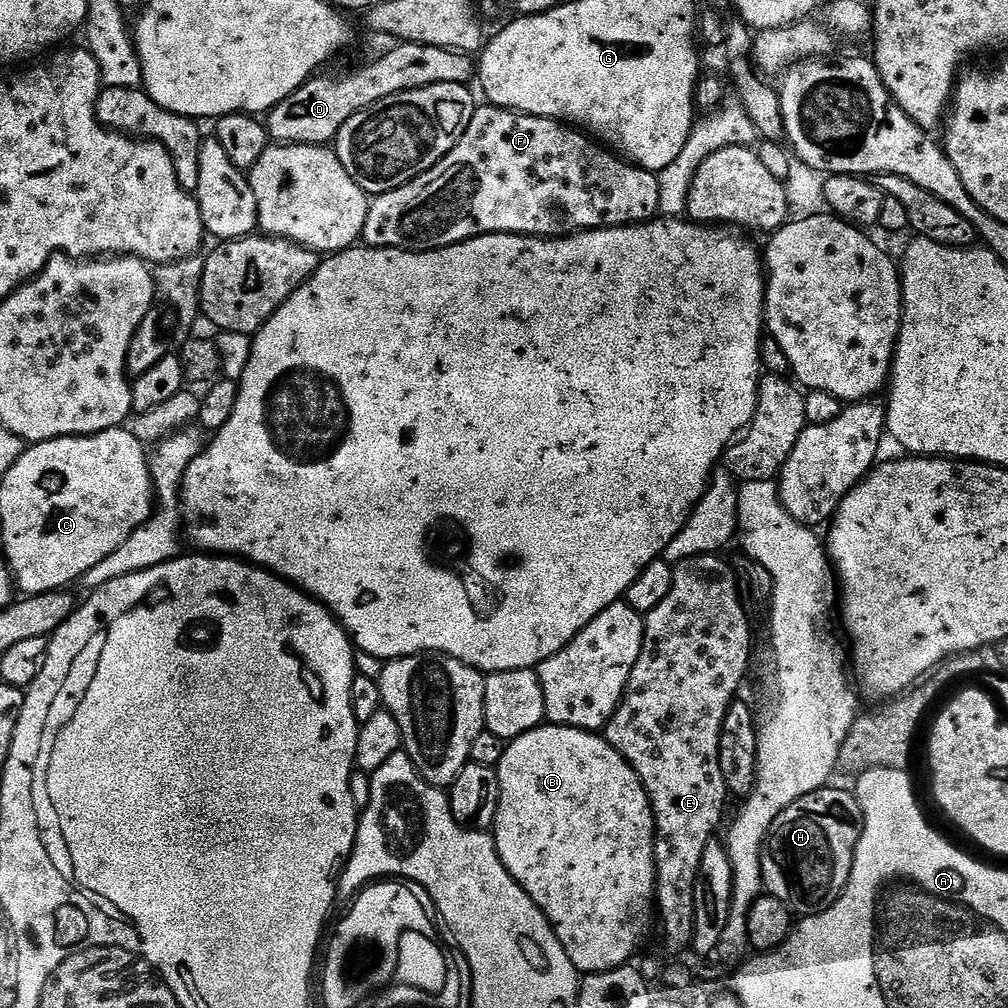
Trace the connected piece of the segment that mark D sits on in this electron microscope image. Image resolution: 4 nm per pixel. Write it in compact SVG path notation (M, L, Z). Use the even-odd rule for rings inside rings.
M405 42L393 43L393 48L385 56L356 68L353 72L344 72L341 76L324 76L317 74L308 80L288 100L283 100L279 106L267 113L266 123L268 135L277 144L319 144L328 146L336 139L336 135L362 110L382 102L382 98L390 98L394 94L402 94L410 90L425 88L431 84L468 84L474 76L474 60L471 55L442 49L438 46L412 44Z

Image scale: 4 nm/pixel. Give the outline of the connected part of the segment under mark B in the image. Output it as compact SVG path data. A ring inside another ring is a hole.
M547 722L522 734L516 740L507 741L502 754L502 762L495 769L500 797L498 798L494 835L496 849L508 873L519 882L524 893L544 913L548 923L556 931L558 942L566 950L572 965L576 967L577 973L609 972L612 968L627 965L631 961L628 959L635 954L640 939L647 934L648 927L654 924L652 911L656 894L656 859L654 858L656 816L652 813L652 803L646 794L644 783L638 778L636 771L626 762L626 758L622 758L622 754L618 754L618 750L614 750L614 746L608 744L603 735L585 732L583 728L571 728Z

